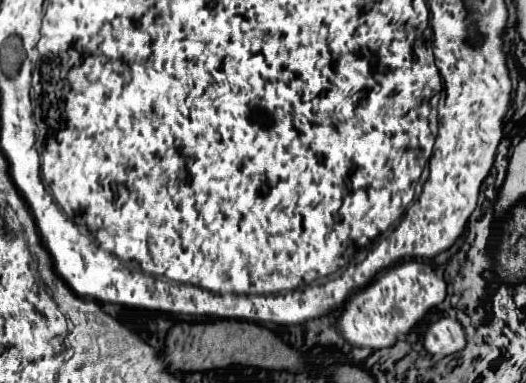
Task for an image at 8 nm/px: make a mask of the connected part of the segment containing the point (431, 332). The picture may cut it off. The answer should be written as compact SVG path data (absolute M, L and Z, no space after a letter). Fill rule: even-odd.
M453 316L441 317L432 323L424 334L424 347L436 359L462 351L466 345L462 325Z

